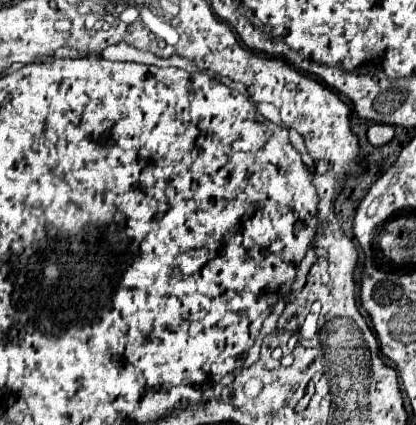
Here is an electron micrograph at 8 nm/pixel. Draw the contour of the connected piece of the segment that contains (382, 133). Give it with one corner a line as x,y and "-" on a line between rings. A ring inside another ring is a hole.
371,125
367,131
367,139
371,145
385,145
393,137
393,127
389,125

